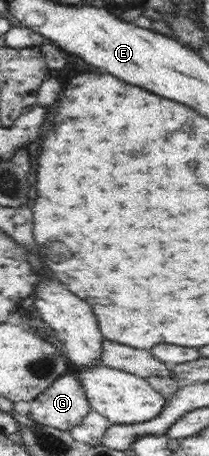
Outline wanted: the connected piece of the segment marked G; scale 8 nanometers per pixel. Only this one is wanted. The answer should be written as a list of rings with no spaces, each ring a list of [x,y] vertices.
[[[70,371],[64,376],[60,376],[56,382],[52,383],[40,396],[30,401],[30,417],[42,427],[50,427],[63,431],[72,430],[77,424],[80,424],[91,411],[90,403],[86,398],[82,383],[74,371]]]

